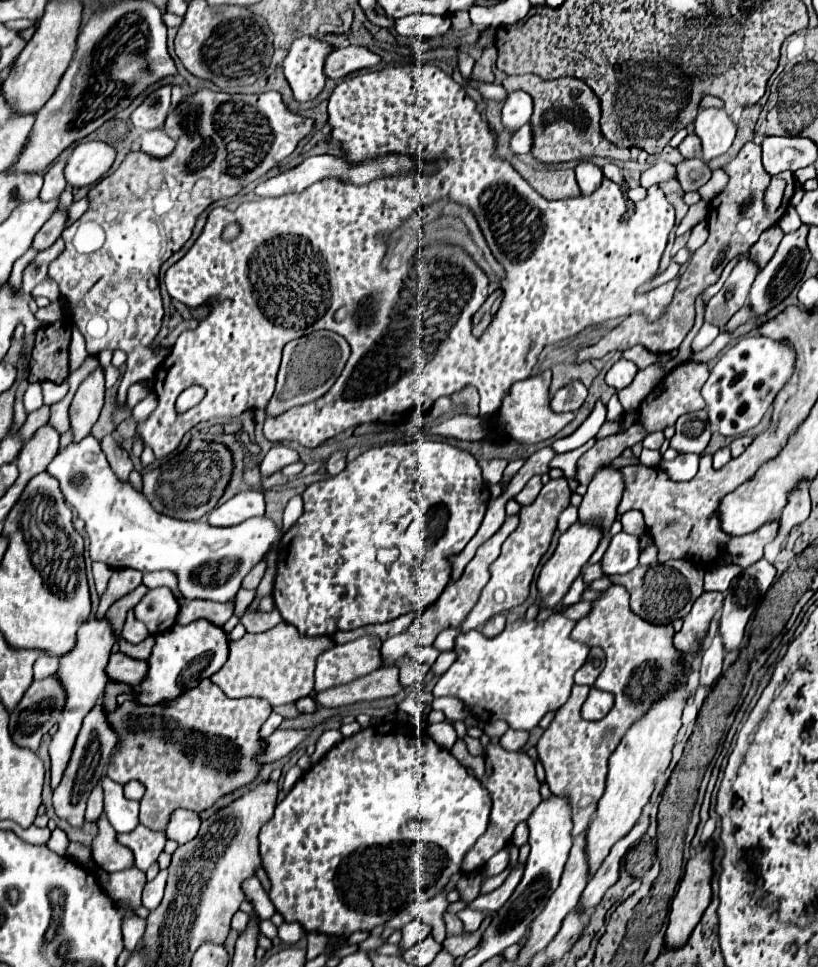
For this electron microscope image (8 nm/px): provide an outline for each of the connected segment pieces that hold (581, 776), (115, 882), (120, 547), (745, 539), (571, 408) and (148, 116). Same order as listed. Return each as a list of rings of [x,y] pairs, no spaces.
[[[611,586],[603,592],[603,598],[593,604],[591,614],[575,624],[571,638],[587,646],[601,646],[605,650],[607,668],[603,668],[593,688],[611,692],[615,698],[615,704],[605,718],[589,722],[581,718],[581,706],[589,696],[591,686],[573,686],[569,700],[555,712],[555,718],[537,742],[537,754],[545,768],[549,790],[567,798],[571,804],[575,838],[589,826],[597,802],[605,790],[609,756],[615,752],[627,728],[673,686],[673,680],[681,676],[681,666],[677,664],[679,652],[673,646],[673,626],[653,626],[635,616],[629,610],[629,594],[623,586]]]
[[[137,868],[109,874],[107,894],[111,900],[127,900],[131,906],[141,906],[141,892],[145,886],[145,874]]]
[[[87,436],[79,444],[69,444],[67,448],[59,450],[51,460],[47,472],[59,480],[61,492],[65,494],[65,502],[69,502],[69,506],[85,522],[85,532],[89,538],[89,556],[93,562],[95,560],[105,562],[111,570],[121,570],[121,568],[133,568],[139,572],[169,570],[177,576],[179,594],[187,600],[211,600],[221,604],[235,602],[243,578],[257,562],[263,560],[263,556],[283,536],[283,532],[275,526],[275,522],[265,516],[249,518],[233,528],[213,528],[203,520],[185,522],[155,512],[153,506],[139,490],[135,490],[129,482],[121,482],[113,474],[105,454],[101,454],[101,446],[95,436]]]
[[[773,520],[765,526],[761,526],[761,530],[755,530],[745,536],[735,536],[729,540],[727,552],[731,554],[735,564],[751,566],[753,562],[763,558],[763,548],[765,548],[765,544],[775,540],[777,530],[779,530],[779,520]]]
[[[575,380],[555,392],[555,396],[551,398],[551,408],[553,412],[575,412],[581,408],[585,398],[587,398],[587,388],[579,380]]]
[[[163,86],[143,100],[143,104],[131,114],[131,122],[139,130],[163,128],[169,106],[171,106],[171,86]]]

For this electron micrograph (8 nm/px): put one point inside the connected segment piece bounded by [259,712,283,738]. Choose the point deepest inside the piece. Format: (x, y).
(273, 722)

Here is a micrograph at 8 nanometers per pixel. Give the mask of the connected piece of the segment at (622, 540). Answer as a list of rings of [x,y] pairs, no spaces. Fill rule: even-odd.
[[[619,532],[613,536],[601,566],[607,576],[631,572],[639,564],[639,538]]]

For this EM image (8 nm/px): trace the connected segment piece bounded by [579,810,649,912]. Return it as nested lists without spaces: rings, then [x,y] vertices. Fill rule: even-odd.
[[[645,810],[641,822],[625,836],[621,838],[609,852],[609,856],[605,858],[605,862],[599,866],[599,870],[589,878],[589,884],[585,886],[583,894],[581,894],[581,902],[579,902],[579,908],[583,912],[591,910],[593,906],[597,906],[603,898],[603,894],[607,892],[607,888],[611,888],[617,878],[619,878],[619,864],[621,864],[621,858],[625,856],[625,852],[643,836],[643,832],[647,830],[649,826],[649,814]]]

